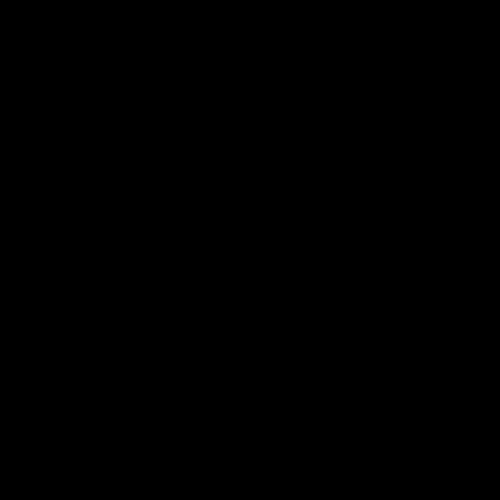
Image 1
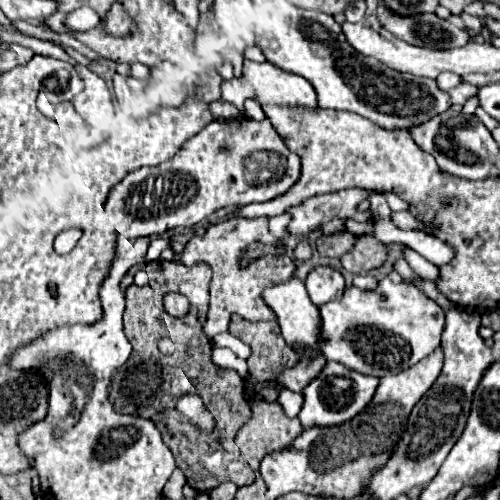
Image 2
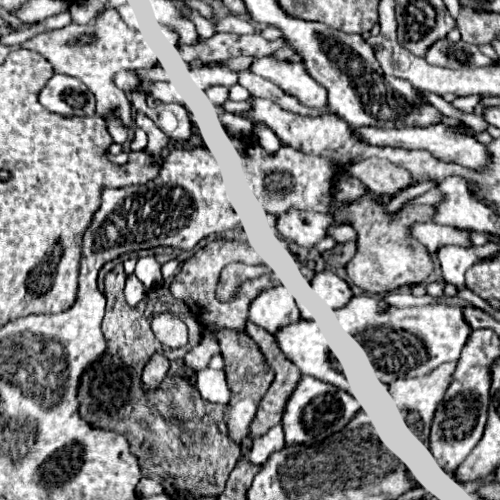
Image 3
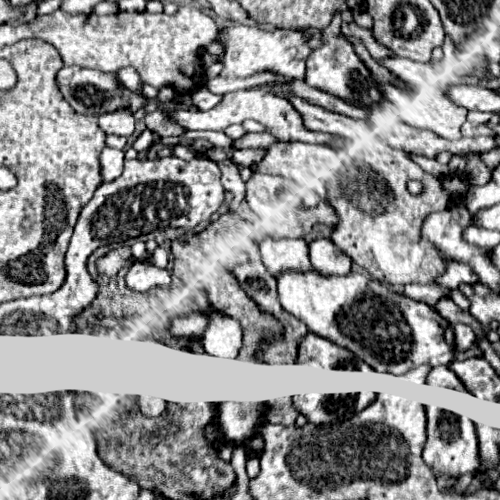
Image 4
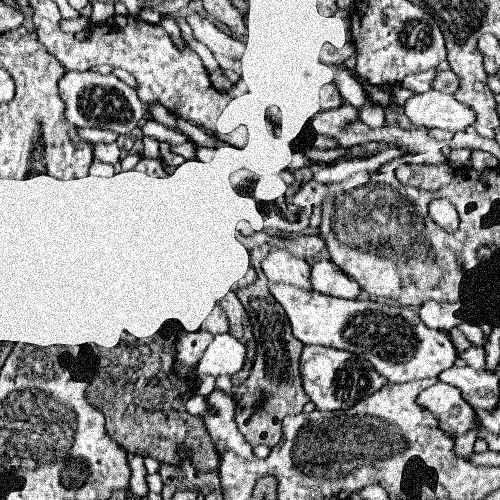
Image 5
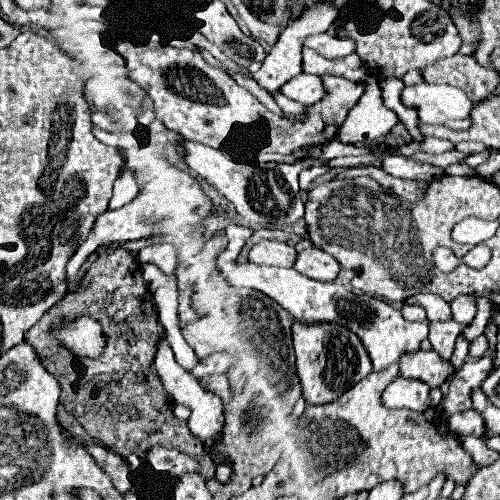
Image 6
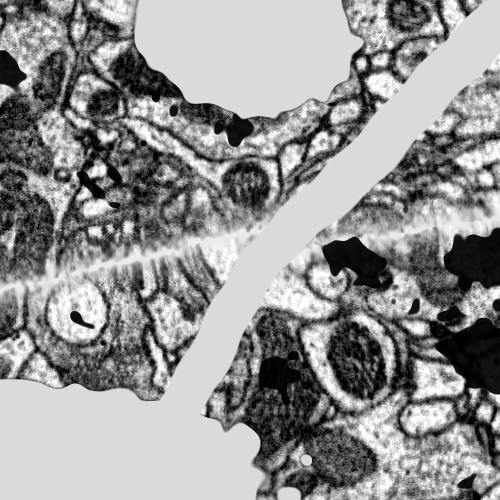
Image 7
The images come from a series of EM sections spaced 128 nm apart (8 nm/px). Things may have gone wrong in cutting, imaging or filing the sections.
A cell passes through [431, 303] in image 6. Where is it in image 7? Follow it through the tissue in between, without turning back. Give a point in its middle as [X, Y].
[419, 329]

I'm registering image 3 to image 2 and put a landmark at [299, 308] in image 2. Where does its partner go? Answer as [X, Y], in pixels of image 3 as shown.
[291, 332]

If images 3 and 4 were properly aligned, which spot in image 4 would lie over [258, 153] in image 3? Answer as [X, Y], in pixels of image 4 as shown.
[243, 144]

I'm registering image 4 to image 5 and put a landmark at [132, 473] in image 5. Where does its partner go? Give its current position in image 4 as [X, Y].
[125, 498]

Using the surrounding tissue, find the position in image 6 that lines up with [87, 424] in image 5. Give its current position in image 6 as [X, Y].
[70, 438]

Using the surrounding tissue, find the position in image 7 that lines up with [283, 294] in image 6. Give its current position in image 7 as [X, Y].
[299, 312]

